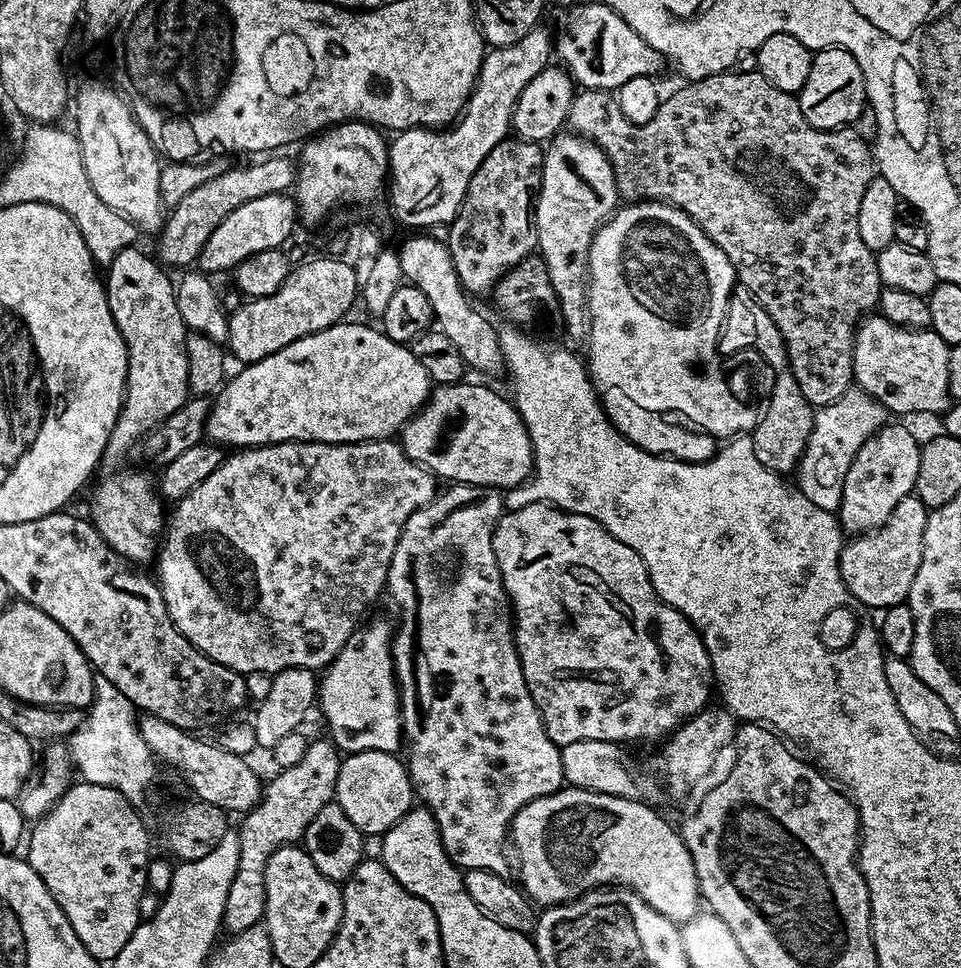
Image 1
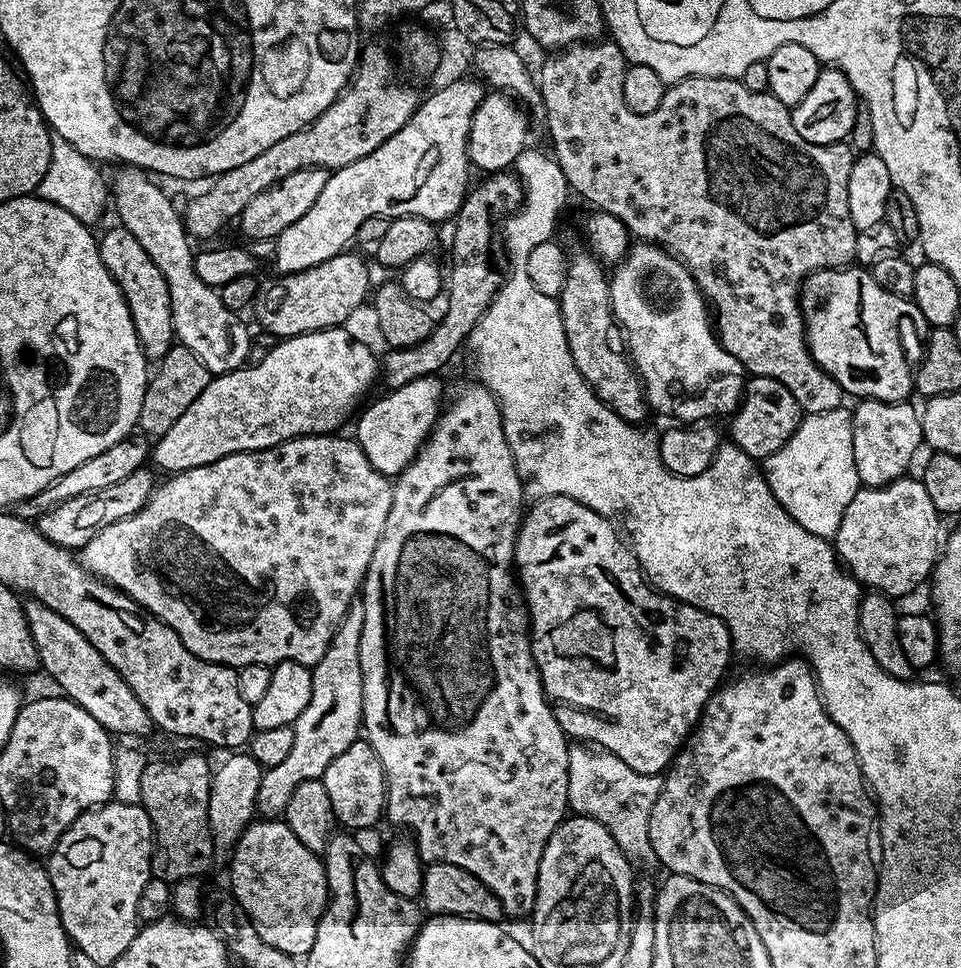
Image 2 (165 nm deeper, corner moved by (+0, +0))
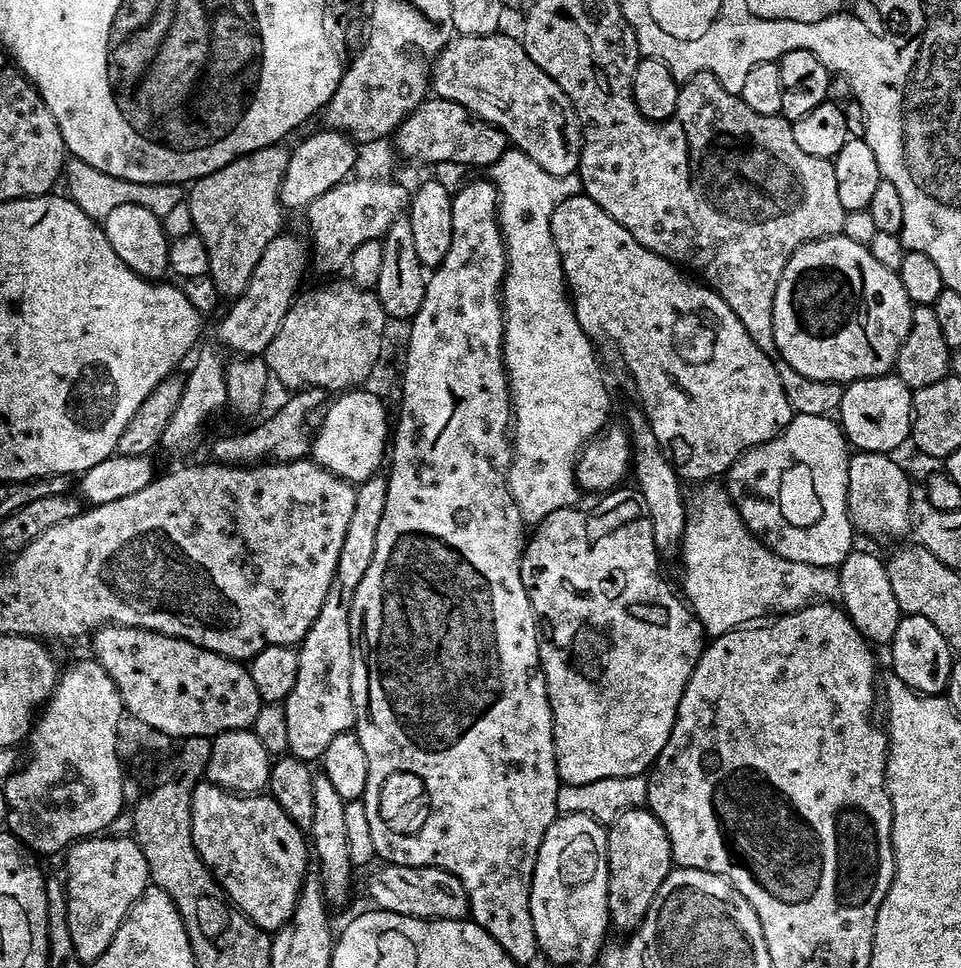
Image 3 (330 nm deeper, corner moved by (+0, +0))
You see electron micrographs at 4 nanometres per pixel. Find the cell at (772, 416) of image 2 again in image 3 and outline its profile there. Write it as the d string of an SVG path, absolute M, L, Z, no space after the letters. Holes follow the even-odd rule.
M583 194L567 196L561 204L557 204L550 218L550 234L554 238L554 246L558 250L564 267L566 288L570 293L572 309L576 311L578 326L582 326L584 333L593 341L599 342L603 336L608 340L616 340L616 352L620 355L620 360L624 363L629 378L636 383L636 396L640 399L637 400L638 407L642 409L644 416L650 422L650 430L654 430L654 438L658 438L658 446L662 446L662 454L666 454L670 466L674 466L681 481L708 482L713 478L723 477L736 463L738 457L756 448L759 444L772 440L792 421L794 413L784 393L782 378L776 369L777 361L769 353L763 352L750 338L750 334L746 334L746 328L742 326L738 314L734 314L734 310L726 306L724 299L713 288L693 278L672 261L646 250L646 246L642 246L642 242L638 242L634 234L630 234L630 230L618 226L618 222L614 222L614 218L610 218L610 214L602 210L602 206L598 206L589 196Z

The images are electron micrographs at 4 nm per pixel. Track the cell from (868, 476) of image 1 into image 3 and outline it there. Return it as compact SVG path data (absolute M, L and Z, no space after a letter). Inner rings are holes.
M895 374L862 378L844 385L842 402L838 409L838 423L844 429L844 439L853 449L861 452L895 453L895 448L902 447L904 443L907 445L912 435L912 394L913 389L908 388L902 378Z

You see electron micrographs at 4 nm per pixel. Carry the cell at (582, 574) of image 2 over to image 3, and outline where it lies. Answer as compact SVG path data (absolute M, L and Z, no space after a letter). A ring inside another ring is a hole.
M621 486L607 493L608 509L605 512L583 512L580 506L554 510L539 524L536 532L527 537L524 555L520 557L520 577L522 586L530 598L536 612L540 634L540 668L544 671L544 681L548 691L548 701L552 711L552 733L554 734L554 754L556 769L564 784L584 784L598 782L599 779L622 778L623 776L643 776L655 765L662 746L670 738L670 730L678 714L678 702L686 690L686 682L694 670L700 655L704 653L706 633L700 620L679 595L672 593L670 585L660 573L662 557L656 551L654 530L650 526L650 510L646 510L646 498L635 486Z

